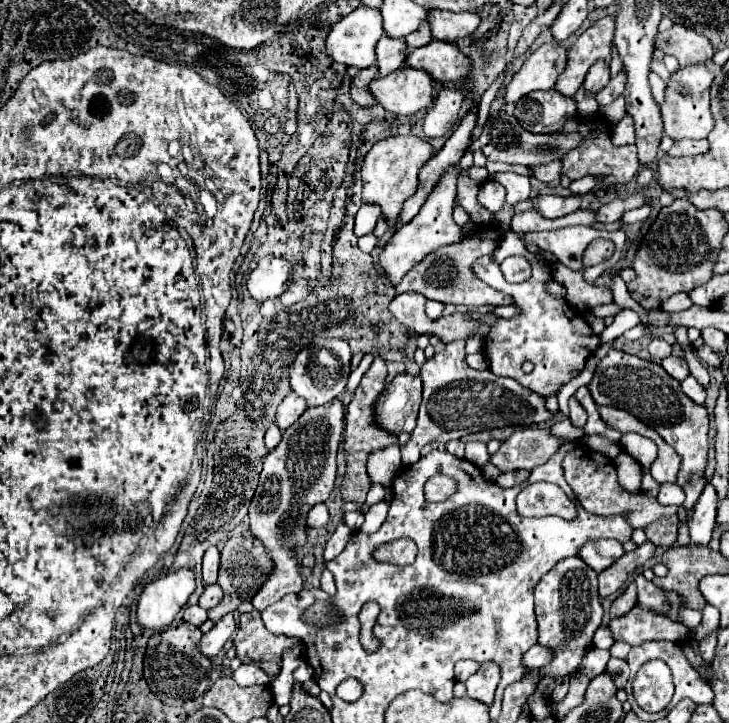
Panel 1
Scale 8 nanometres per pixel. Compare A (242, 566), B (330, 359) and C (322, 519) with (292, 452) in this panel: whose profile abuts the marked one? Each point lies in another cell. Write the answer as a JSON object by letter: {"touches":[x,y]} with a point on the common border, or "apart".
{"A":{"touches":[269,557]},"B":{"touches":[324,403]},"C":{"touches":[309,512]}}

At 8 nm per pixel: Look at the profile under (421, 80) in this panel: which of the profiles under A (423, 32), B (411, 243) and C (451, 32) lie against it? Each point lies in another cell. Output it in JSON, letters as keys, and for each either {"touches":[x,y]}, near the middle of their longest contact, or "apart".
{"A":"apart","B":"apart","C":"apart"}

